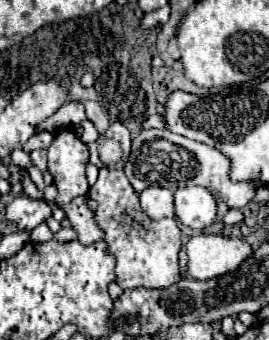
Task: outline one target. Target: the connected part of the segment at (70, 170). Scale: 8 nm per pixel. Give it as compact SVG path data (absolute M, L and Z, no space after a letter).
M61 129L47 149L49 173L59 189L55 203L63 205L79 195L87 195L89 185L85 167L89 163L89 147L69 129Z

